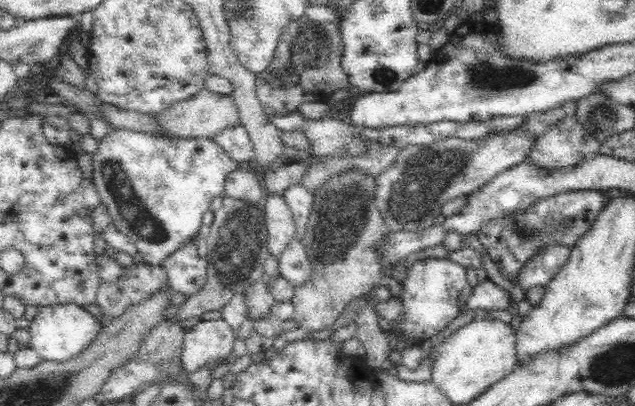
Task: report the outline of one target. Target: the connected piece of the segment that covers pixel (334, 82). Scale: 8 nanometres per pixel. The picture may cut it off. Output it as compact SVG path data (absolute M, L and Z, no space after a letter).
M307 16L291 21L282 28L272 62L263 72L256 74L255 91L262 110L271 116L285 116L298 110L304 102L325 103L334 92L348 87L349 79L341 65L341 58L343 58L343 44L337 26L328 21L315 22Z

